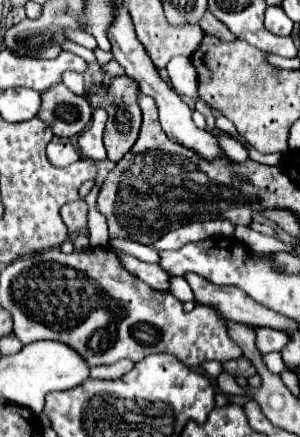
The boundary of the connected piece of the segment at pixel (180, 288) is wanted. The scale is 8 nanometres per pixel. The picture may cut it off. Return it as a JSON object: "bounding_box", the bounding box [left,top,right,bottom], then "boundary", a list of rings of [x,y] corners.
{"bounding_box":[170,277,194,303],"boundary":[[[172,277],[172,289],[170,289],[170,291],[172,291],[174,297],[180,299],[182,303],[194,301],[194,295],[192,295],[192,291],[190,291],[190,285],[184,281],[184,277]]]}

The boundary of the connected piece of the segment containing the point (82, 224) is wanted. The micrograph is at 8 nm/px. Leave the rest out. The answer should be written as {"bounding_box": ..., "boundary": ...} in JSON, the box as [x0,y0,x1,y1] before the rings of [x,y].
{"bounding_box":[60,199,88,235],"boundary":[[[84,199],[72,201],[60,209],[60,215],[64,217],[64,223],[68,227],[68,235],[80,235],[88,229],[88,205]]]}

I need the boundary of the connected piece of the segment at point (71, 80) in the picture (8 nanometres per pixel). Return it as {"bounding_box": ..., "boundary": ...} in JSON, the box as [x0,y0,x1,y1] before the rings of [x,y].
{"bounding_box":[62,71,86,95],"boundary":[[[72,71],[64,73],[62,83],[64,83],[70,91],[76,91],[76,95],[84,95],[84,91],[86,91],[86,83],[84,83],[84,79],[82,79],[80,73],[72,73]]]}

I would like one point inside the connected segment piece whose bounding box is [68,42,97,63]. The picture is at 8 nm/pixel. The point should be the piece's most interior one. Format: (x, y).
(88, 55)

